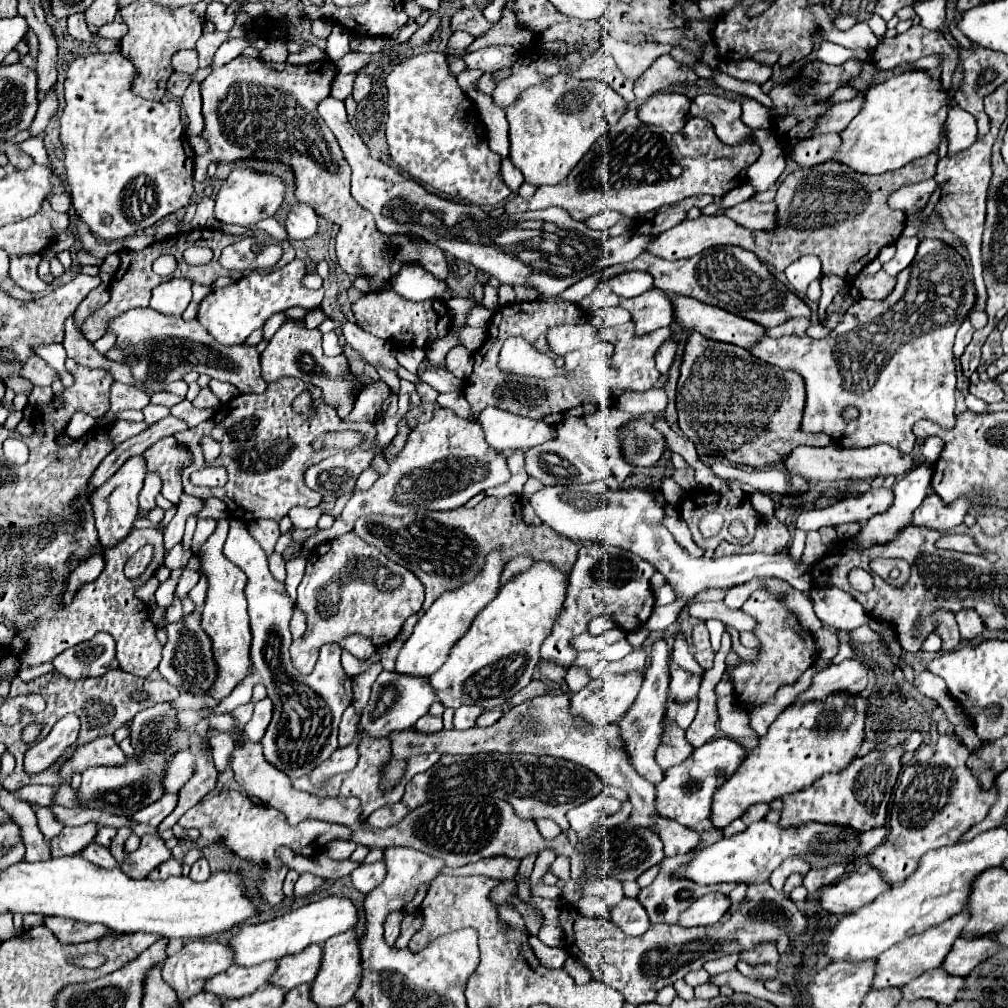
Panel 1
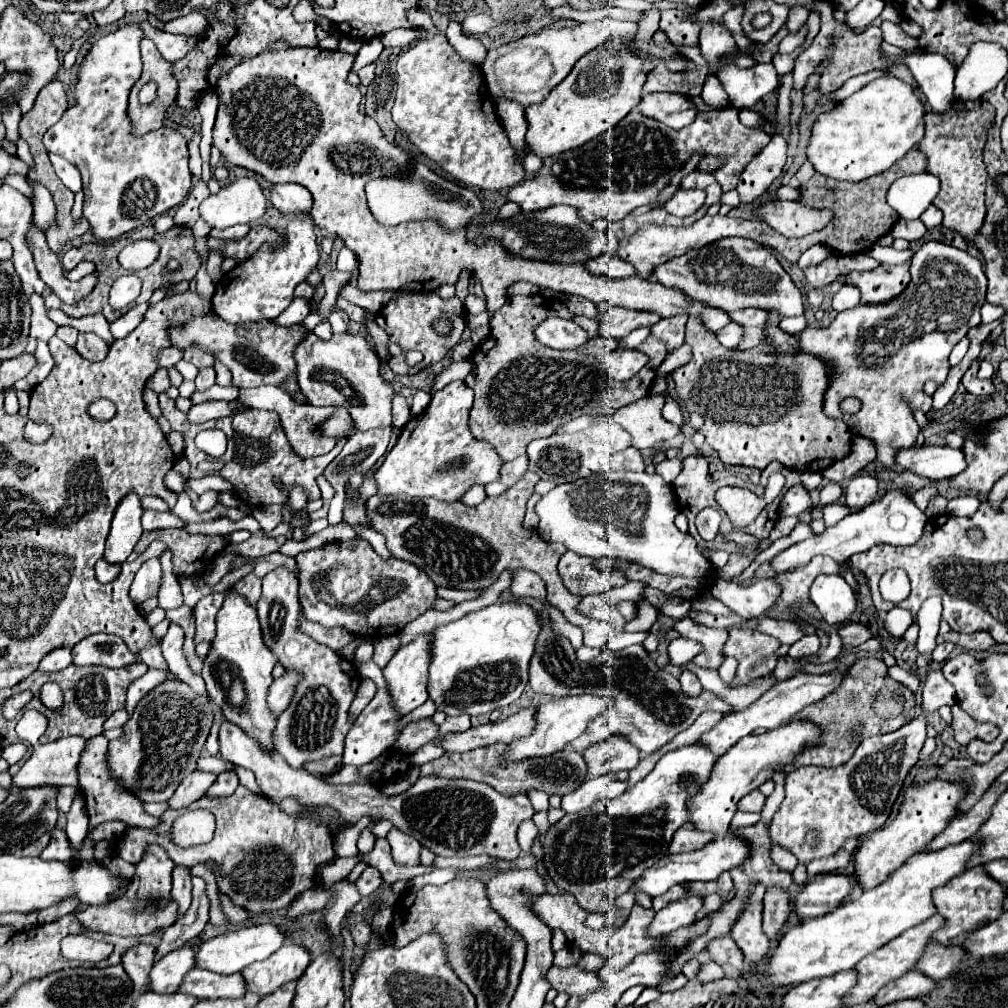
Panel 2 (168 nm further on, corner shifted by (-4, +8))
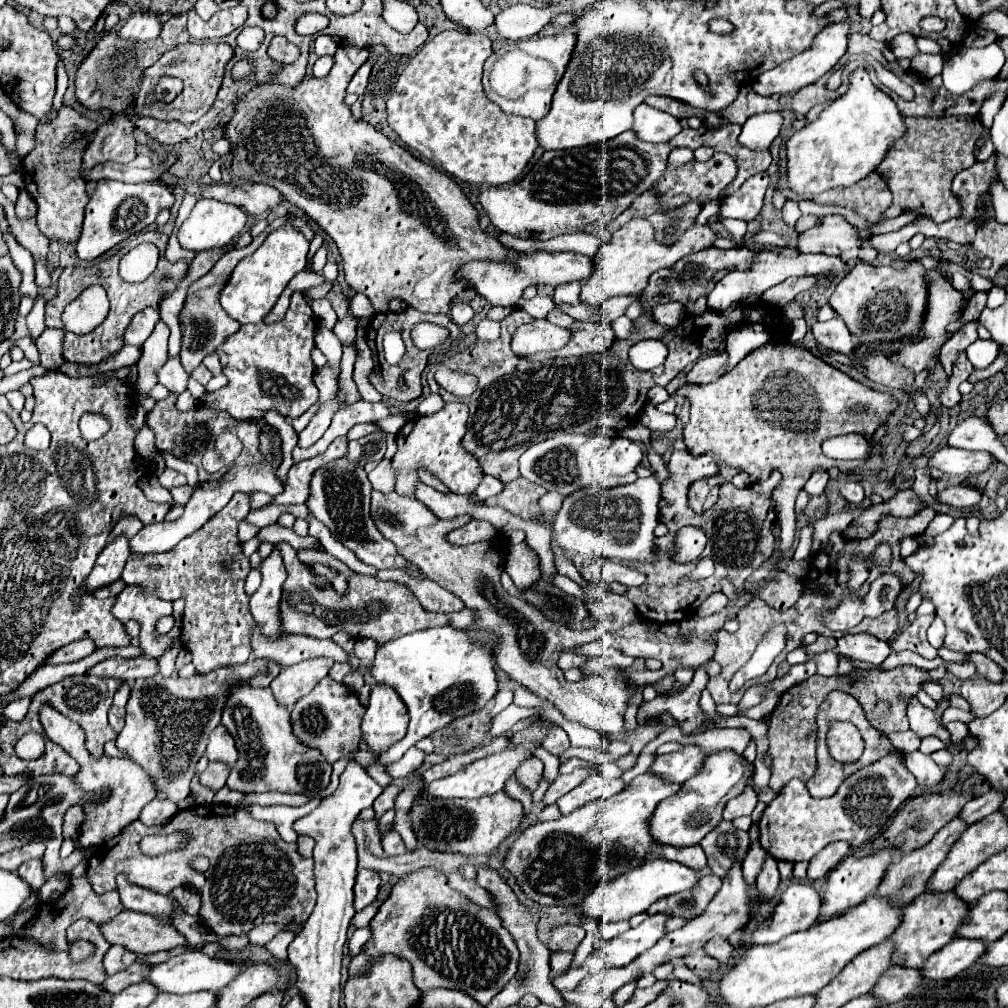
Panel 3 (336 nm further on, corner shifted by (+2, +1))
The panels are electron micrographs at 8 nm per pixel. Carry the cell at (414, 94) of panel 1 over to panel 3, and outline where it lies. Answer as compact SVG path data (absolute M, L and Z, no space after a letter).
M459 30L437 34L433 40L423 44L423 48L411 58L411 62L399 76L395 94L387 100L387 122L409 148L413 148L421 158L433 162L437 170L469 184L503 186L515 182L521 176L539 144L533 120L509 116L485 96L481 74L483 64L491 54L491 40L485 34Z

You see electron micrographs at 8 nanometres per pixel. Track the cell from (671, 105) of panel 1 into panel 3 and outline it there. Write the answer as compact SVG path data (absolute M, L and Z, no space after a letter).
M639 104L633 114L633 134L643 142L669 142L681 132L681 122L667 112Z

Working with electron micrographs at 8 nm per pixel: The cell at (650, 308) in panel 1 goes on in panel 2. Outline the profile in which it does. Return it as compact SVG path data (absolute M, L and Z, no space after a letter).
M611 307L609 313L601 315L599 325L601 325L601 335L619 339L629 335L633 329L639 327L653 327L661 317L657 313L647 313L647 311L635 311L635 309L625 309L625 307Z

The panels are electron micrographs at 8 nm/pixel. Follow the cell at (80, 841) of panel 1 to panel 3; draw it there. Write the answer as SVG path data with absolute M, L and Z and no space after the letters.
M29 860L29 862L21 864L21 866L17 868L17 876L21 876L21 878L29 884L29 888L31 888L33 892L39 890L39 888L45 884L41 860Z

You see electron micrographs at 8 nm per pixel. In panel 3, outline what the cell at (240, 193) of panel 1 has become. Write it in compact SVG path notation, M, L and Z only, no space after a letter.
M197 200L187 220L181 224L177 238L185 250L203 252L209 248L231 244L243 230L247 214L225 202Z

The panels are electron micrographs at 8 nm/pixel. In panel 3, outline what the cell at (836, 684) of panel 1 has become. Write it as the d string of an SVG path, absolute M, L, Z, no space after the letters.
M685 746L681 752L657 756L651 772L669 784L683 784L693 772L697 772L701 760L705 760L705 750L699 746Z

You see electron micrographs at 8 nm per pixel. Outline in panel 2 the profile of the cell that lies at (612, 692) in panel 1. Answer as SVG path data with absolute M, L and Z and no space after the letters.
M597 695L559 697L559 699L551 699L543 703L539 707L539 717L537 717L539 727L535 727L535 733L531 733L531 737L523 737L519 741L509 743L507 757L511 761L519 761L523 757L541 757L541 755L551 755L555 751L561 751L569 741L577 739L595 717L603 715L609 705L611 705L611 699L597 697Z

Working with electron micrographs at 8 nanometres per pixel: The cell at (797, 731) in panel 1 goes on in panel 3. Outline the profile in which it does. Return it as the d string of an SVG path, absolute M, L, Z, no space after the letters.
M725 750L725 752L711 752L705 756L703 766L695 776L691 776L685 784L681 784L679 792L661 800L655 812L649 818L649 834L655 844L661 846L693 846L703 840L719 822L721 812L727 800L739 796L751 778L751 766L745 762L743 756Z

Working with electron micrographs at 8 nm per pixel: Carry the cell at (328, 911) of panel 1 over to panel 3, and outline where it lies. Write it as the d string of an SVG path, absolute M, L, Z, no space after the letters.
M187 950L179 956L169 958L167 962L151 966L145 980L151 982L159 992L169 992L169 994L191 994L191 992L199 992L199 990L217 992L217 988L223 988L225 984L229 984L229 980L233 980L233 976L239 976L241 970L243 970L243 966L237 962L217 960L217 958L209 958L203 952Z

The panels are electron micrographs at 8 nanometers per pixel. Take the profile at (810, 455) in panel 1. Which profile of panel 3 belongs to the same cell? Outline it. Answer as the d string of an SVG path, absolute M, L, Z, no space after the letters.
M947 446L929 458L929 466L937 466L945 474L981 474L995 460L997 458L989 452L971 452Z

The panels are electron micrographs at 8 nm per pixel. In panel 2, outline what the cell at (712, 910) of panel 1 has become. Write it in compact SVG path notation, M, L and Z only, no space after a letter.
M699 895L685 897L685 899L679 899L675 903L667 905L665 909L661 909L655 915L653 923L647 929L647 935L651 935L651 937L667 935L667 933L677 931L679 927L691 925L695 921L695 915L701 911L701 907L703 907L703 897L699 897Z

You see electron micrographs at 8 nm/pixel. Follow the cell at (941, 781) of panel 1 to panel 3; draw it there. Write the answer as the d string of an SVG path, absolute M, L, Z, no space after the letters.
M887 850L887 852L877 852L871 856L863 856L863 858L855 858L855 856L847 856L837 868L833 868L827 876L827 890L821 898L821 912L817 922L825 922L829 918L841 916L843 912L847 912L853 906L859 906L865 898L873 896L877 890L877 884L881 884L881 878L885 874L885 868L893 862L901 858L901 852L895 850Z

